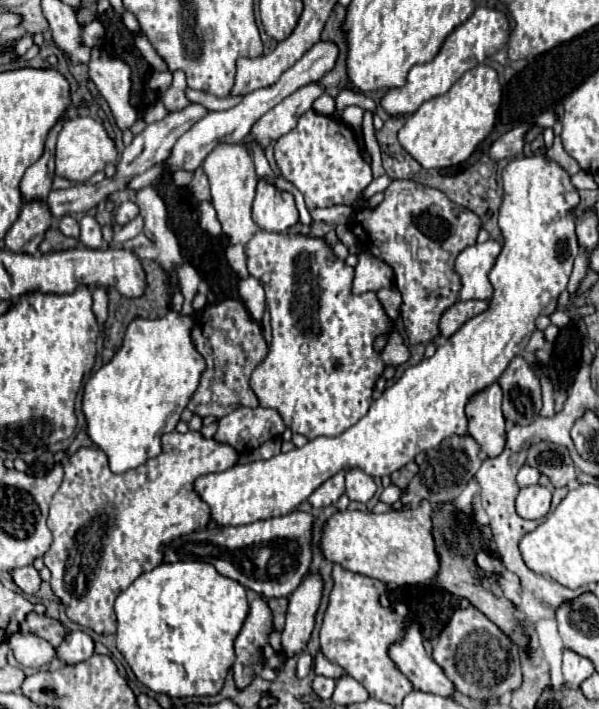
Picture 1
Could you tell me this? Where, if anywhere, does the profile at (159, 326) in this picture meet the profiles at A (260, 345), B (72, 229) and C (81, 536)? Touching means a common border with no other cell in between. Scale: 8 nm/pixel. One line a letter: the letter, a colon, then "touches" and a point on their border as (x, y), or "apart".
A: touches (200, 355)
B: apart
C: touches (139, 465)

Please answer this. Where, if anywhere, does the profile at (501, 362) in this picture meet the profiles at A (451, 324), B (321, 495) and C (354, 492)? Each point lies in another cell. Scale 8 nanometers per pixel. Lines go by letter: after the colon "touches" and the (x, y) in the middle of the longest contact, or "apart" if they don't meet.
A: touches (466, 321)
B: touches (324, 481)
C: touches (362, 471)

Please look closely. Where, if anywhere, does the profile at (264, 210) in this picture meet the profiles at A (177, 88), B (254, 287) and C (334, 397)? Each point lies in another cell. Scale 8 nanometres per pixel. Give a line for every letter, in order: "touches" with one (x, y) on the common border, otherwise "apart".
A: apart
B: apart
C: touches (272, 231)

